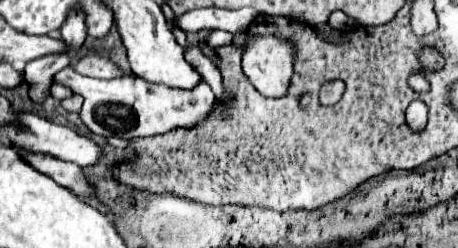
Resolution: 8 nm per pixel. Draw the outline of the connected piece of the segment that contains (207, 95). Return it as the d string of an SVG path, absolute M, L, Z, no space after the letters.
M74 56L69 65L53 77L53 84L69 86L75 94L85 98L79 116L93 132L99 136L125 136L125 138L147 138L157 134L167 134L175 128L195 128L199 122L211 116L215 96L207 82L193 90L167 88L165 84L145 82L137 76L125 76L115 80L95 80L81 76L74 70L78 58Z

